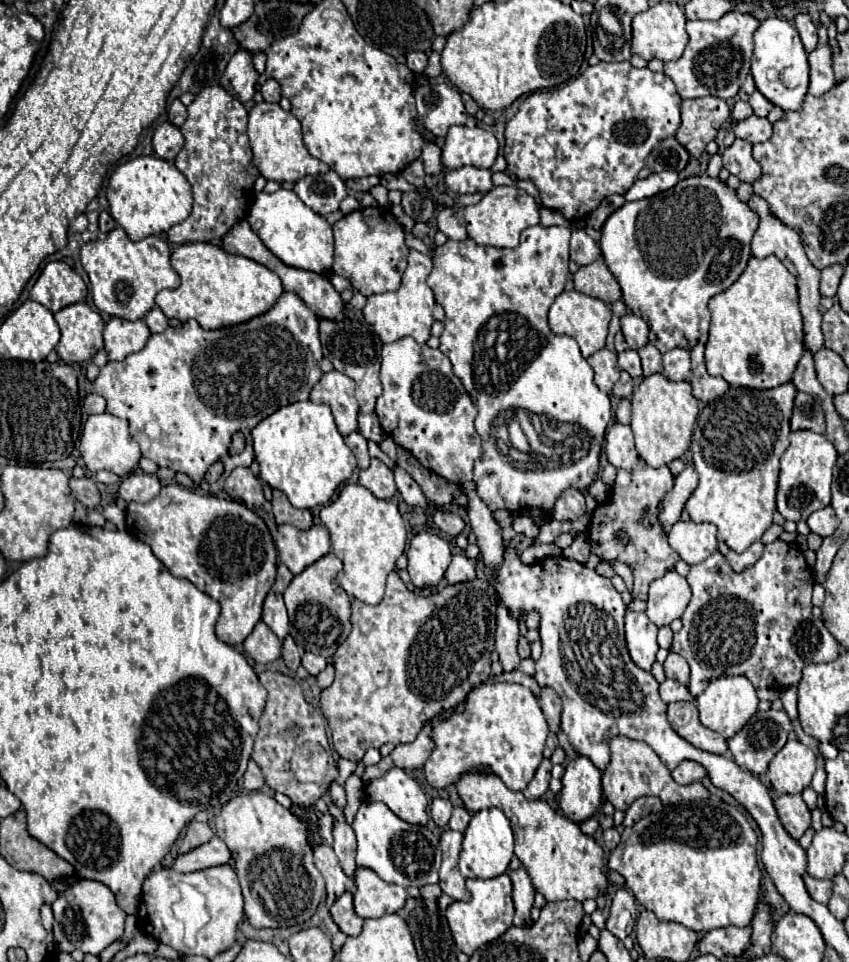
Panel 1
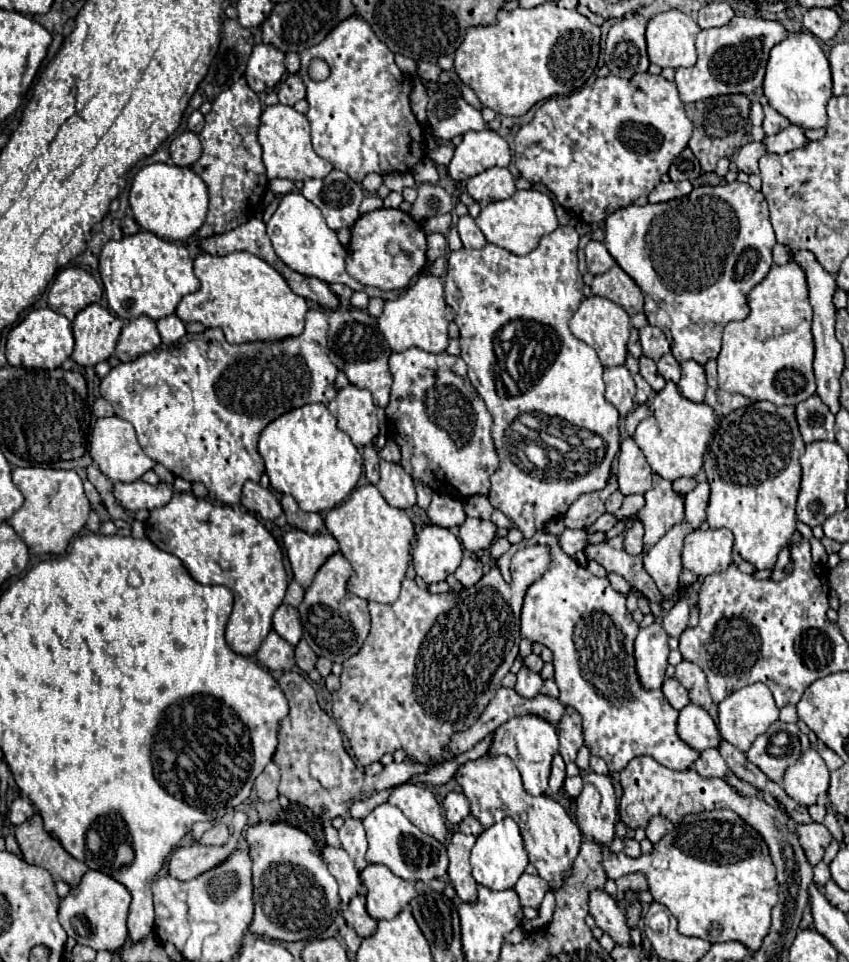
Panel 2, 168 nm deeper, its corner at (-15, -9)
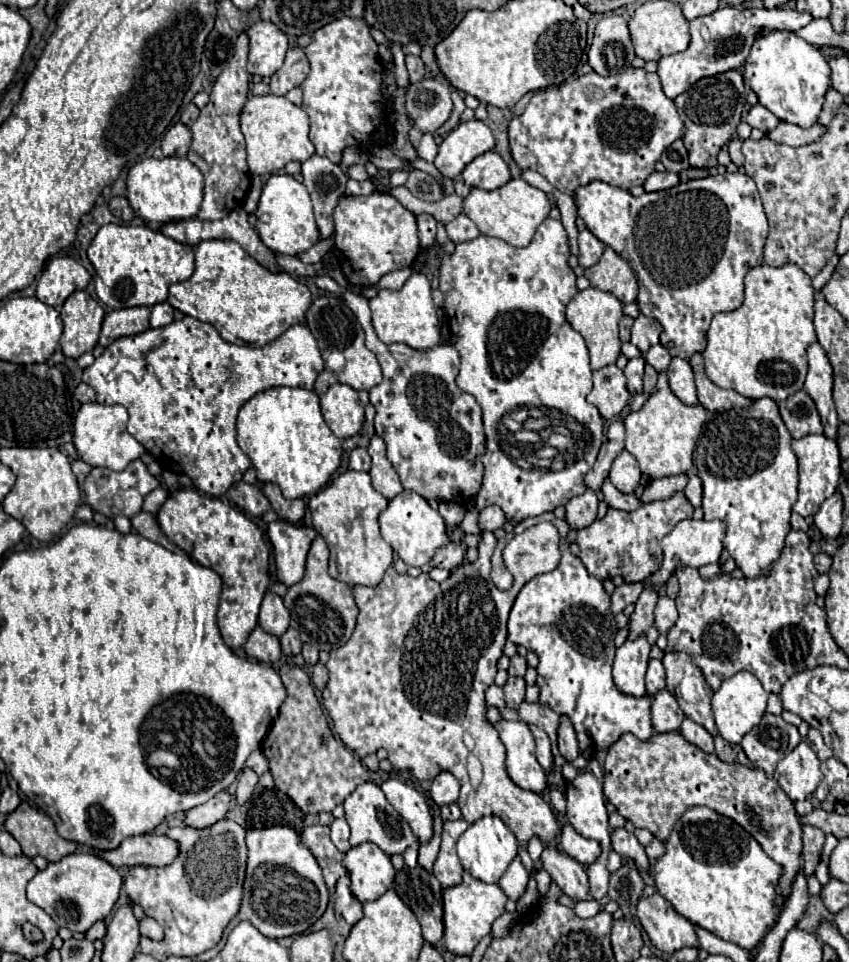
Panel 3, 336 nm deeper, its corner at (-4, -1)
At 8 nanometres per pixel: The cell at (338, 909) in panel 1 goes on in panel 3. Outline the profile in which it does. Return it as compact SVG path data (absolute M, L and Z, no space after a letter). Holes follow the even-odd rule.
M340 877L336 883L336 895L334 895L334 907L336 913L344 917L348 925L354 925L360 921L362 915L362 903L352 895L350 891L350 877Z

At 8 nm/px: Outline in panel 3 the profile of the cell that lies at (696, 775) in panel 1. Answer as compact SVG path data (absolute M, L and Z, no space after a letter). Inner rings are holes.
M684 719L684 723L682 723L682 727L680 727L680 733L684 735L684 739L688 739L688 743L692 743L692 745L696 745L696 747L700 747L702 751L708 751L708 753L714 753L714 743L712 743L712 735L704 729L704 727L700 727L700 725L696 725L692 719Z

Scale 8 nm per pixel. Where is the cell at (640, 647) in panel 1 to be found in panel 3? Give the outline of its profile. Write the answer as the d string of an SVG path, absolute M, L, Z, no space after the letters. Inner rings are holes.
M644 635L640 639L626 639L618 649L616 649L616 659L614 659L614 683L622 693L628 695L644 695L644 675L648 669L650 661L650 643Z

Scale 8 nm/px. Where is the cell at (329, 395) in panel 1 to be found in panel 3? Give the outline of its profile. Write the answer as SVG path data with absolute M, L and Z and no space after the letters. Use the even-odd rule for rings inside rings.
M336 383L320 395L322 415L338 439L356 435L364 425L364 405L358 399L358 391Z

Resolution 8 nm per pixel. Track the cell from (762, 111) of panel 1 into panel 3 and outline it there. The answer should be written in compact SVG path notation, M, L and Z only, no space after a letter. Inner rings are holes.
M754 105L750 111L748 111L748 117L746 117L746 121L748 121L748 125L750 127L756 127L756 129L760 129L762 133L768 133L768 131L772 131L778 123L780 123L780 119L774 115L774 113L770 113L764 105Z

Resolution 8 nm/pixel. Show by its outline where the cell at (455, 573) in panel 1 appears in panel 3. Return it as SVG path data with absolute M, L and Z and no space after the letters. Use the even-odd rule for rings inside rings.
M450 541L448 545L444 545L442 549L436 551L436 555L432 557L432 567L440 567L440 569L454 569L460 567L464 561L464 547L460 543Z

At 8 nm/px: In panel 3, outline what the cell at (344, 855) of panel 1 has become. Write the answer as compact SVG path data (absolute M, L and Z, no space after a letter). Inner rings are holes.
M334 819L332 825L330 825L330 831L332 831L332 843L342 851L346 853L350 849L350 827L346 823L346 819Z

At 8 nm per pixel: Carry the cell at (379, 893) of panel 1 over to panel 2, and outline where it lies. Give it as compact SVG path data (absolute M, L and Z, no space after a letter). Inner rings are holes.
M371 863L361 871L361 881L367 887L367 913L373 919L393 919L395 915L399 915L399 911L409 905L409 901L417 895L413 883L397 877L389 867L381 865L381 863Z

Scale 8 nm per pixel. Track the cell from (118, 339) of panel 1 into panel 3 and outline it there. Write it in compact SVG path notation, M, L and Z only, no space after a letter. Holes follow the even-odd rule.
M130 307L130 309L118 309L110 311L104 317L102 331L100 331L100 345L108 347L120 337L138 335L150 329L150 309L148 307Z

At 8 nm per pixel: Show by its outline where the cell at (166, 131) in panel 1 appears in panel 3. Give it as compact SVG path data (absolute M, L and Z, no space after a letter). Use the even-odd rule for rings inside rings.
M176 123L172 125L164 137L162 137L162 151L164 155L178 155L178 157L186 157L188 149L192 143L192 133L184 123Z

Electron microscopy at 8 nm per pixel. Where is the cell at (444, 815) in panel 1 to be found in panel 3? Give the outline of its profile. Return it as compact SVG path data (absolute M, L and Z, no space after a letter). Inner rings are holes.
M444 771L440 773L434 781L432 781L432 787L430 787L430 797L432 801L438 805L438 807L444 807L448 803L456 803L458 799L458 793L460 793L460 783L458 779Z

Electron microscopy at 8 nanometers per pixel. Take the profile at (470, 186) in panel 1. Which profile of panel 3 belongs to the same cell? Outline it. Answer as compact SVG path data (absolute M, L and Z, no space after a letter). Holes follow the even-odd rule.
M488 151L462 171L462 179L468 187L494 191L510 181L510 169L496 151Z

